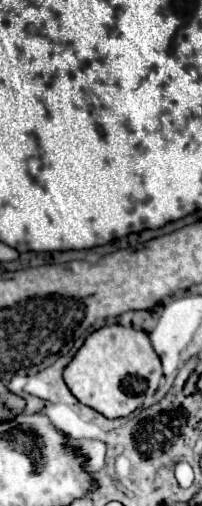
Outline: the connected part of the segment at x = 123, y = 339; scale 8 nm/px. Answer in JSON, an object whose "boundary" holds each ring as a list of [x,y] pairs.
{"boundary":[[[106,325],[90,333],[72,361],[64,367],[64,381],[72,395],[108,419],[126,417],[136,411],[144,397],[156,393],[162,377],[160,357],[148,333],[124,325]]]}

